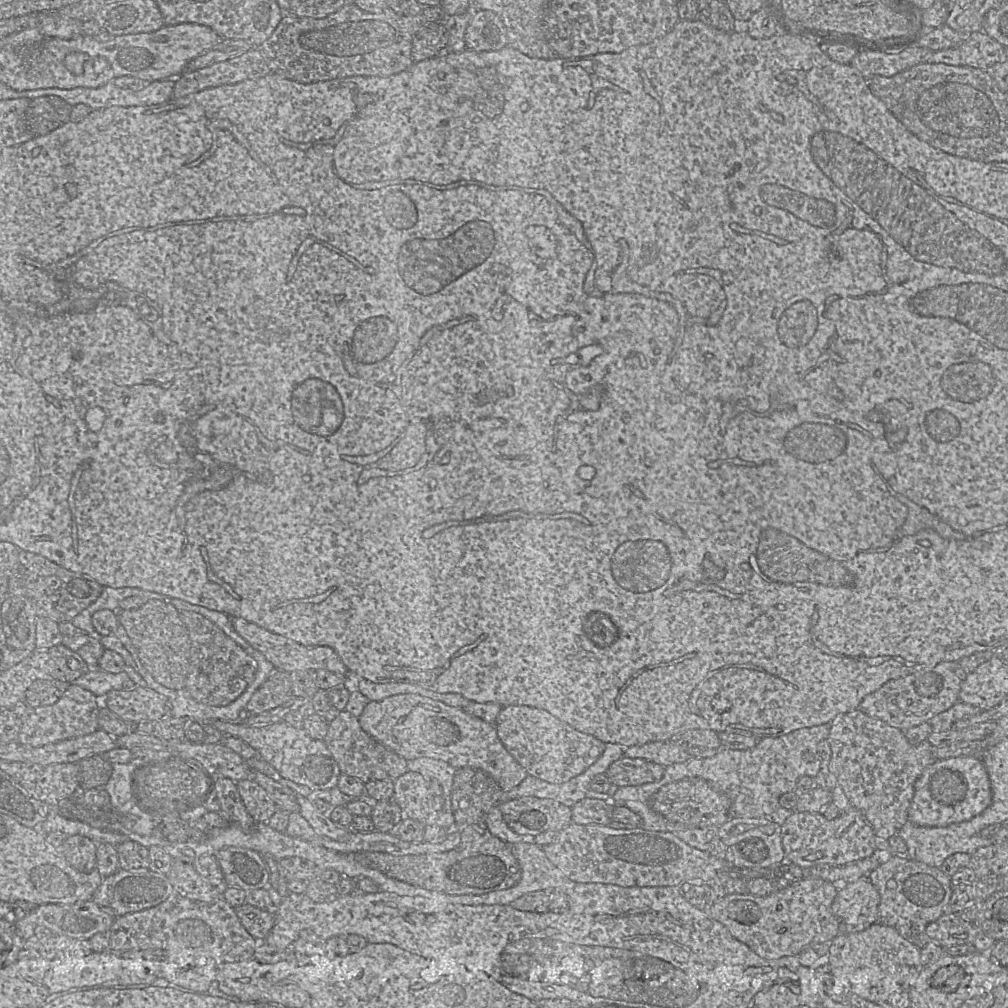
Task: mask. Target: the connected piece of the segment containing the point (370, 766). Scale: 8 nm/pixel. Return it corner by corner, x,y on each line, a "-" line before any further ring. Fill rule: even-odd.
345,709
338,710
328,722
325,743
342,773
364,782
373,779
393,780
406,770
405,759
376,742
362,729
358,718

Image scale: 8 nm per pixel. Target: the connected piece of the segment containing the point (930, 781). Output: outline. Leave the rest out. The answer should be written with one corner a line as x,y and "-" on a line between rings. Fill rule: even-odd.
981,752
945,760
934,760
914,787
909,820
923,827
942,827
966,822
980,814
989,803

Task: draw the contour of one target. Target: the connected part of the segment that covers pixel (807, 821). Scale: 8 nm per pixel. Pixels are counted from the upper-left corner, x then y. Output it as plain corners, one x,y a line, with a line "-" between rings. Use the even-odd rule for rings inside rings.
844,809
837,818
824,818
820,813
793,811
777,823
781,858
803,868
821,868
851,861
865,861
875,851
878,840
863,819

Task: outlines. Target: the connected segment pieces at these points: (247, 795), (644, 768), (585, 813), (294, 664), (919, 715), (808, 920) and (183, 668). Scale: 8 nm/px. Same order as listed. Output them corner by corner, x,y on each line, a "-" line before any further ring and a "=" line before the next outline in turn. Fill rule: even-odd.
251,780
238,783
238,792
249,817
256,823
268,824
275,806
265,790
=
621,755
607,769
614,786
635,785
656,778
662,766
644,757
=
587,796
571,806
571,822
612,825
615,802
=
229,618
235,630
275,668
276,672
292,675
326,671
340,675
346,683
354,684
355,675
331,648
306,646
275,634
249,620
=
935,663
886,683
864,697
859,710
869,717
879,718
888,725
905,731
930,723
939,713
957,704
963,678
958,663
=
818,877
789,879
762,895
727,893
709,906
710,914
752,954
772,960
797,956
806,946
827,943
839,933
839,919
831,911
835,886
=
147,600
140,607
133,610
121,610
120,608
117,608
116,610
111,611
116,611
118,622
126,630
141,664
153,680
170,691
187,691
191,643
189,634
184,625
182,614
179,613
177,609
178,608
175,608
168,603

